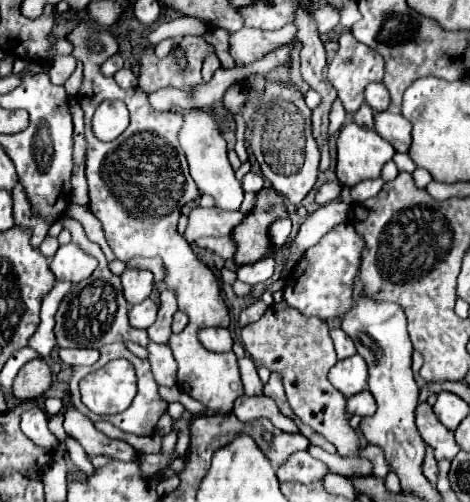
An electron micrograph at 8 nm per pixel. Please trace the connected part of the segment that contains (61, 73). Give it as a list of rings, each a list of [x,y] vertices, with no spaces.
[[[57,56],[49,68],[51,82],[53,84],[65,84],[65,80],[73,74],[75,66],[77,66],[77,60],[73,56]]]

